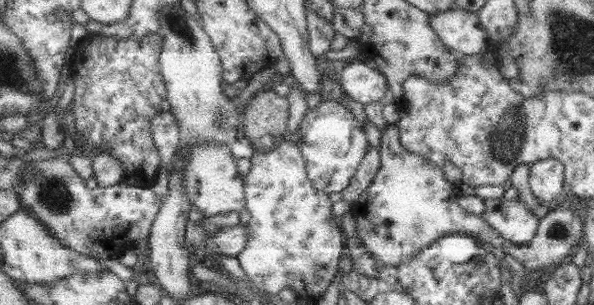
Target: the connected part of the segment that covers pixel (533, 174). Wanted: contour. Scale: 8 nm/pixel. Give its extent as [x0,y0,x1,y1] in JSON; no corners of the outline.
[530,160,565,206]

